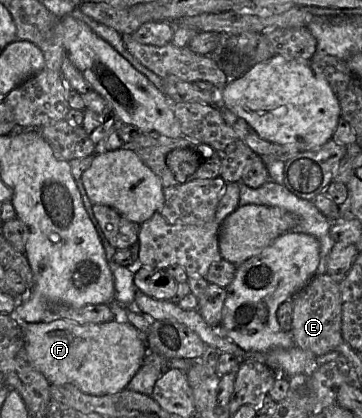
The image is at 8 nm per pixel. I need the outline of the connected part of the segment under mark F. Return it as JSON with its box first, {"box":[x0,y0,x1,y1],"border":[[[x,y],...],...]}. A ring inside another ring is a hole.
{"box":[22,318,148,396],"border":[[[62,318],[41,323],[22,323],[25,347],[30,364],[52,385],[72,384],[83,393],[102,396],[115,394],[125,389],[141,367],[148,352],[142,334],[129,322],[115,320],[105,323],[79,324]]]}

